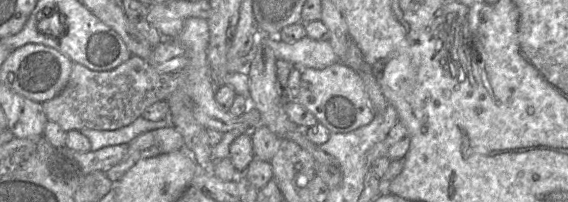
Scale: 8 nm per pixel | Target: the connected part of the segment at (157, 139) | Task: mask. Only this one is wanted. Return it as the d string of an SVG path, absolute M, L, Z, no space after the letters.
M174 127L144 132L135 137L128 146L126 156L118 164L105 171L106 176L115 184L141 159L185 150L184 139Z

